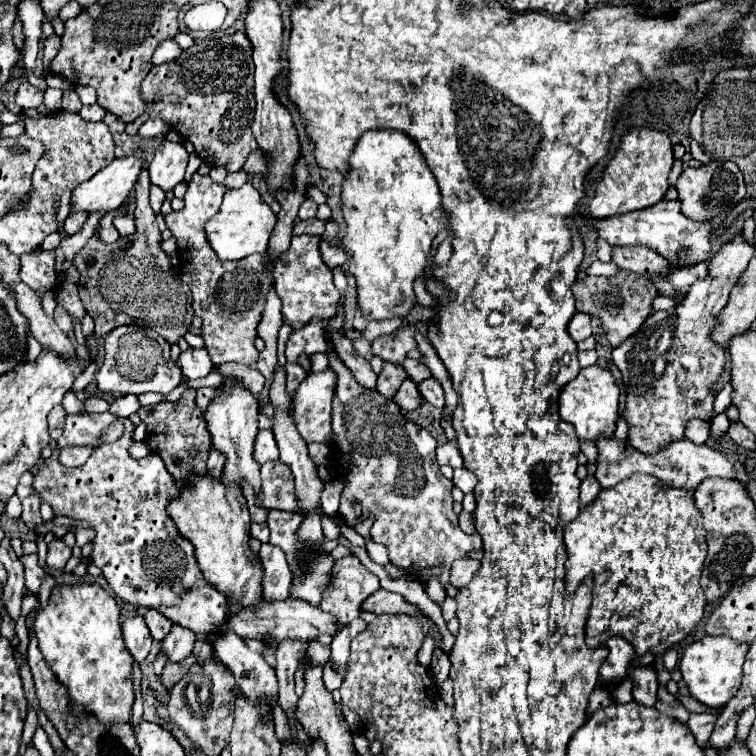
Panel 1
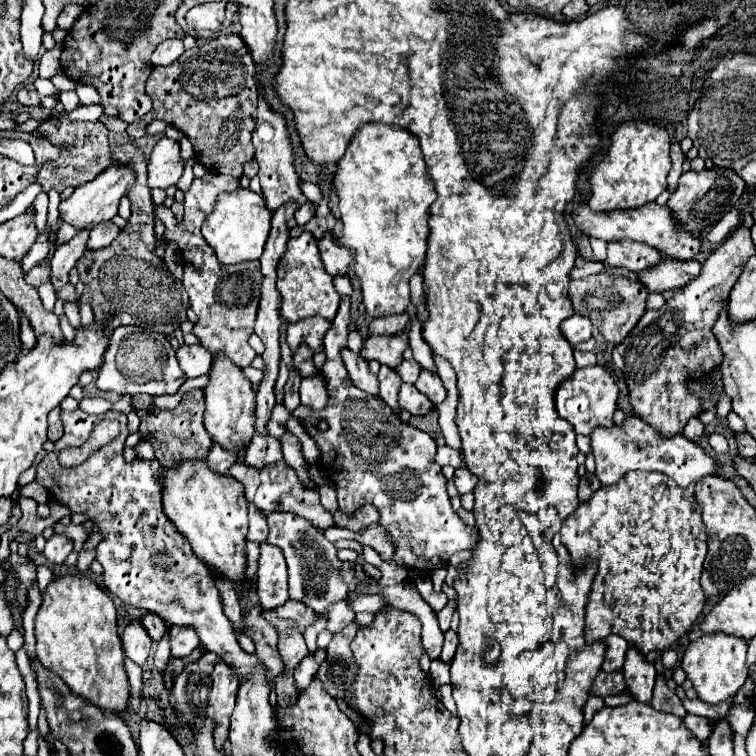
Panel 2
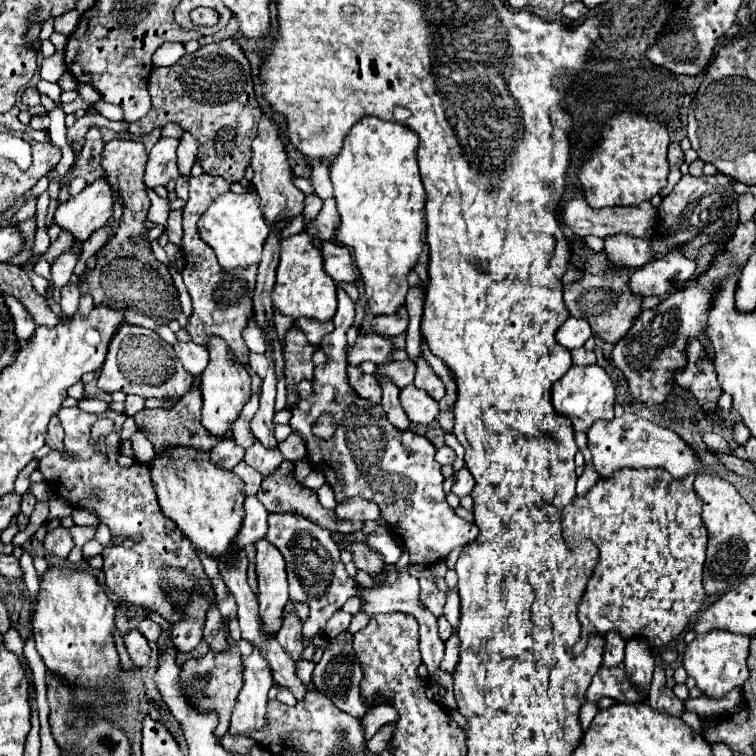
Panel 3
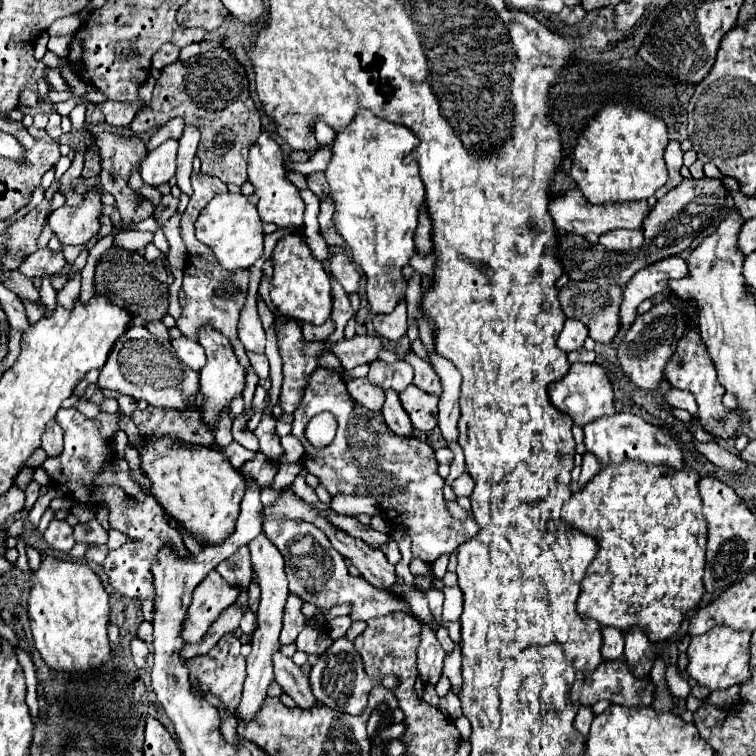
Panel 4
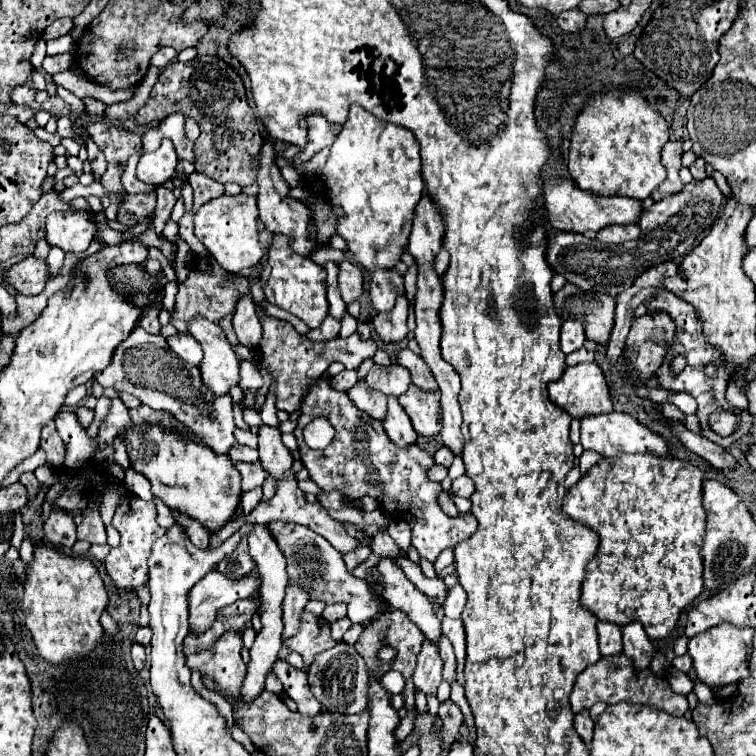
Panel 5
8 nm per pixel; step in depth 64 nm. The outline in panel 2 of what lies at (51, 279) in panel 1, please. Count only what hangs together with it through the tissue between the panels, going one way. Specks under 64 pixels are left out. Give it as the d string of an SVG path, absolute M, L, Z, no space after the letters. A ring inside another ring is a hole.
M50 264L46 266L34 266L28 274L26 274L26 280L32 284L32 286L38 286L42 282L48 282L50 280Z

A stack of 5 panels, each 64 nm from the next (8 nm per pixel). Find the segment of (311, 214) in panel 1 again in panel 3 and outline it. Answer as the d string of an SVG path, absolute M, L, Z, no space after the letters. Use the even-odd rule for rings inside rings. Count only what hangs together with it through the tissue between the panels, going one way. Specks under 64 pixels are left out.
M303 213L291 220L288 227L282 230L282 238L290 237L290 235L298 234L304 230L304 215Z

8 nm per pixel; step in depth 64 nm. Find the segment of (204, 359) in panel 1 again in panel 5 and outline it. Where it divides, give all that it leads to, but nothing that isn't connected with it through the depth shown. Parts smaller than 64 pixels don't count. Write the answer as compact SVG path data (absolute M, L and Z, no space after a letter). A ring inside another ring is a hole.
M178 332L176 336L170 336L168 346L172 348L172 352L176 352L184 362L198 366L202 362L202 348L200 344L196 344L196 340L186 334L186 332Z

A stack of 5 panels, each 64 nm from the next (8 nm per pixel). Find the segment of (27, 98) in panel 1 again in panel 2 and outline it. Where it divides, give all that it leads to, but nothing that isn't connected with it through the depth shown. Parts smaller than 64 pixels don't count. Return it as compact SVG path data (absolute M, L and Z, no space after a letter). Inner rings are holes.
M24 86L22 90L18 90L16 96L22 106L40 106L40 96L34 86Z

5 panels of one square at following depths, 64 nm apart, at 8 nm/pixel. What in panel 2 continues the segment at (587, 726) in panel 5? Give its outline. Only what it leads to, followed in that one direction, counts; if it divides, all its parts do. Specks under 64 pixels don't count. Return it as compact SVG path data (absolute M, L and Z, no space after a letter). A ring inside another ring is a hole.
M590 696L590 698L588 698L588 702L586 702L586 704L584 704L584 708L582 708L582 712L584 712L584 722L588 724L588 722L592 720L594 712L598 712L598 710L600 710L602 706L604 706L602 698L596 698L596 696Z

